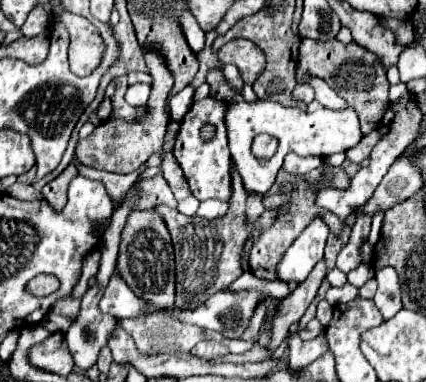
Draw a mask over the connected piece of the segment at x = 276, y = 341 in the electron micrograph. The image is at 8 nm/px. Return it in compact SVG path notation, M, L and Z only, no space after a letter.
M326 259L318 261L314 265L314 269L310 271L310 275L304 279L304 283L300 283L278 307L278 313L274 315L274 321L272 321L272 343L270 343L270 351L276 351L276 347L282 343L282 339L286 337L288 333L288 327L298 321L304 311L308 309L308 305L312 303L312 299L316 297L316 291L320 287L320 283L324 281L328 273L328 267L326 267Z

